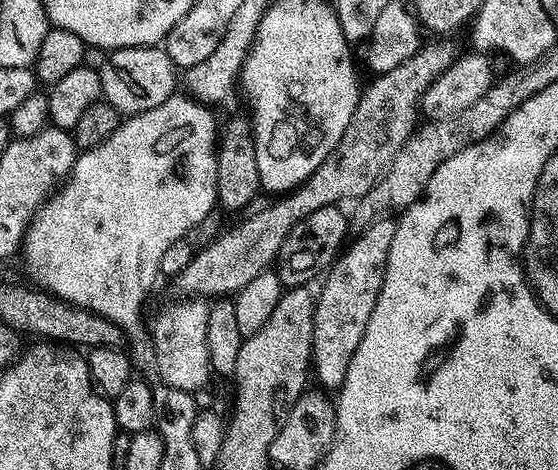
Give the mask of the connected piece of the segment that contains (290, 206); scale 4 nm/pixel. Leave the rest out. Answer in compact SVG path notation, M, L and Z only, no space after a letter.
M437 38L434 40L437 40L434 44L422 43L416 54L407 58L407 62L395 66L395 70L387 70L374 75L372 77L374 80L369 85L364 85L359 102L355 106L355 114L351 114L351 122L347 122L347 130L343 130L343 138L339 138L339 146L322 162L319 170L315 170L315 174L311 174L311 178L304 180L292 192L274 199L277 200L274 204L259 209L254 216L246 215L241 218L246 218L246 220L239 221L234 228L229 228L222 236L215 237L202 252L200 249L194 255L190 265L175 280L175 283L185 291L182 293L192 294L197 298L229 298L241 292L243 286L247 286L247 282L251 282L253 278L259 278L259 274L270 271L271 265L281 253L281 247L287 234L291 234L293 227L299 222L303 222L303 218L307 218L307 214L315 214L315 210L344 205L344 200L356 202L384 178L395 154L399 154L399 150L418 127L417 116L419 117L421 99L425 96L425 91L431 86L431 82L435 82L435 78L443 75L458 58L459 49L449 41L452 39Z

